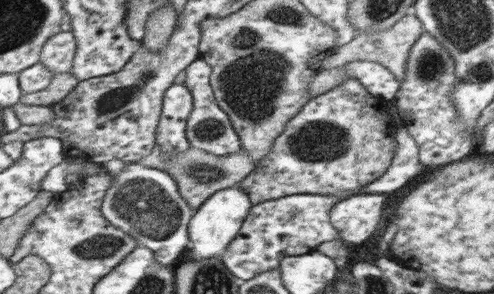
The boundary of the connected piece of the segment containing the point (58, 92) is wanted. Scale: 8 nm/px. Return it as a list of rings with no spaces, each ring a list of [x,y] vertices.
[[[69,71],[69,73],[57,73],[53,79],[53,85],[47,91],[41,91],[37,95],[25,95],[21,99],[21,103],[25,105],[43,105],[43,107],[51,107],[55,103],[61,103],[63,99],[67,99],[67,95],[77,89],[81,85],[81,79]]]

